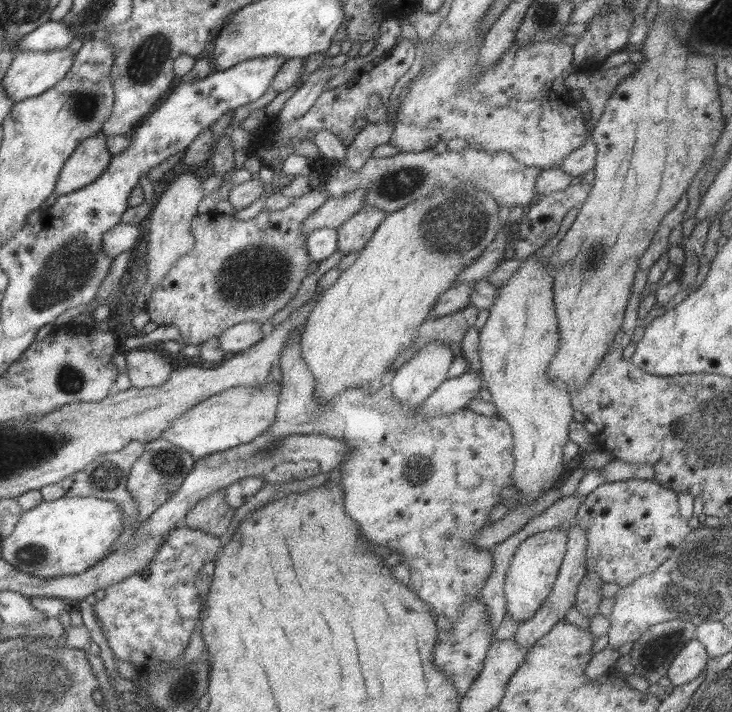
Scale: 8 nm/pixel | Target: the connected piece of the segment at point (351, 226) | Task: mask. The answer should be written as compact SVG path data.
M363 206L355 214L352 214L336 230L336 250L341 254L357 253L371 238L373 231L386 217L386 212L373 206Z

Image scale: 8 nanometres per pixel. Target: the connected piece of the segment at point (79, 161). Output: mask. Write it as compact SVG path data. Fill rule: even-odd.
M101 132L83 140L63 163L55 181L56 194L69 194L93 182L112 157L106 148L107 138Z

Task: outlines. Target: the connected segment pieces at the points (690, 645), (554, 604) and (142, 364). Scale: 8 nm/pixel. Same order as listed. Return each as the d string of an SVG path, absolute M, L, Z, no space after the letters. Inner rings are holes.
M693 638L673 657L666 672L667 678L673 686L681 686L707 668L708 660L703 645Z
M570 523L566 532L566 552L559 567L557 578L552 584L551 592L547 598L541 603L539 610L525 622L518 624L516 633L513 638L520 647L530 647L534 642L537 642L548 630L557 622L564 619L567 610L574 604L574 599L577 598L578 586L583 575L586 573L586 560L585 560L585 546L586 540L583 536L584 532L579 525Z
M129 350L126 352L125 370L130 386L142 389L163 384L171 374L172 368L163 355L152 350Z

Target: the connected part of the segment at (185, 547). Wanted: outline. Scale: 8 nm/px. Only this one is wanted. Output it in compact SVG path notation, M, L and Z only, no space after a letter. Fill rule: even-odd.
M178 525L168 532L163 544L155 550L153 558L147 562L145 570L135 571L122 581L114 582L104 588L103 598L96 599L92 610L112 652L112 658L129 661L140 673L143 673L159 665L160 661L169 662L182 656L202 607L202 600L194 582L197 572L205 562L214 560L220 546L219 538L213 534L203 534L200 530Z

